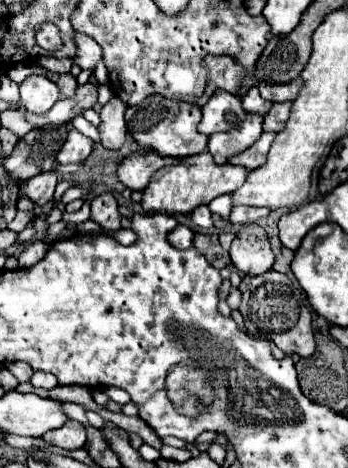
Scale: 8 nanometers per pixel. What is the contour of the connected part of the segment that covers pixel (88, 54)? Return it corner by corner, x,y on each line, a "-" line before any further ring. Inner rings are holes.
77,33
75,41
77,41
77,55
75,55
73,61
75,61
83,71
85,71
85,69
93,71
95,65
97,65
97,63
101,61
101,57
103,57
101,45
99,45
95,39
91,39
91,37
83,35
83,33

